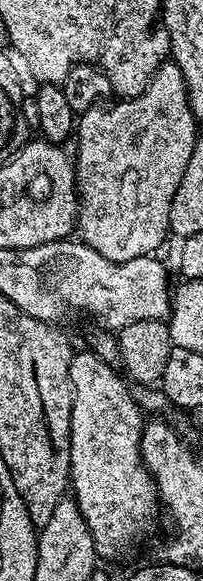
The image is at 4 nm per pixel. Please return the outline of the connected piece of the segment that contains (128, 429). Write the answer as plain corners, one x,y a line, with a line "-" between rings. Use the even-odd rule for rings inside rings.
91,352
83,353
73,353
70,360
70,494
86,520
86,528
90,528
97,559
120,558
135,542
142,541
155,528
156,517
162,514
160,494
156,490
156,481
144,466
140,455
140,437
146,418
132,398
129,383
121,377
113,363
104,362

